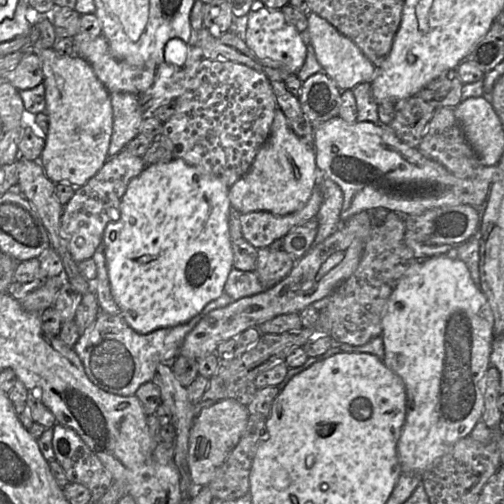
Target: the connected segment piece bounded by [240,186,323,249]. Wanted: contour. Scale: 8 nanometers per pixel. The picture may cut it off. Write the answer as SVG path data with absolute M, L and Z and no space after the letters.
M318 186L300 210L287 215L274 215L266 211L254 211L240 215L242 235L257 249L269 247L283 238L291 228L316 217L322 204L322 193Z

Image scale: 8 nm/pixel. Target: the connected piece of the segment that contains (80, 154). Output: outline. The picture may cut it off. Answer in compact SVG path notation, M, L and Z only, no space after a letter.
M54 48L34 53L42 62L46 97L44 113L49 118L40 164L52 182L83 186L109 158L108 149L113 133L110 94L84 58L61 55Z

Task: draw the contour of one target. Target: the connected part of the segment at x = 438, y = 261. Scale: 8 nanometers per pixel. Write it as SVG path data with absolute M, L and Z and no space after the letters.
M447 254L432 256L408 268L397 284L384 308L381 336L384 364L402 379L407 394L405 426L398 442L401 471L422 475L482 420L485 376L495 339L493 312L463 261Z

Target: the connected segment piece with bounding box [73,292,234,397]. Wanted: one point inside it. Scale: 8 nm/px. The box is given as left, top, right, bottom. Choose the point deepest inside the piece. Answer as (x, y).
(117, 359)

